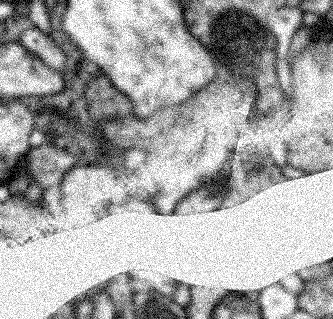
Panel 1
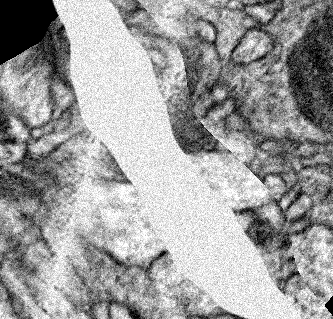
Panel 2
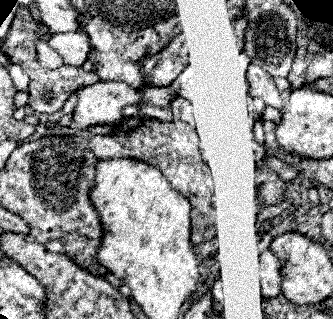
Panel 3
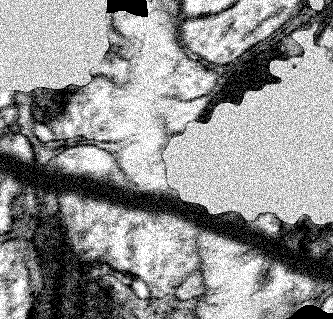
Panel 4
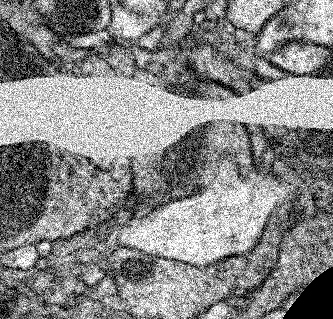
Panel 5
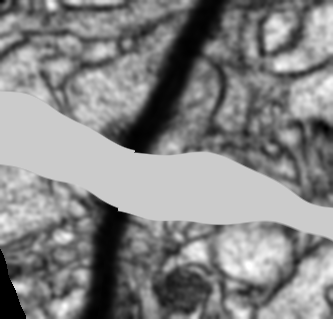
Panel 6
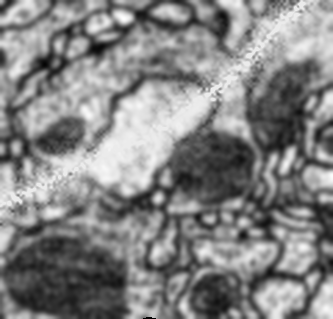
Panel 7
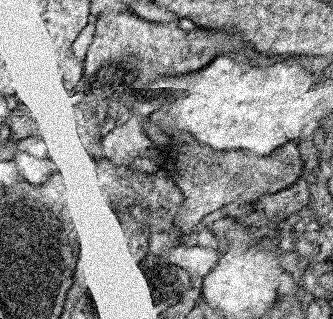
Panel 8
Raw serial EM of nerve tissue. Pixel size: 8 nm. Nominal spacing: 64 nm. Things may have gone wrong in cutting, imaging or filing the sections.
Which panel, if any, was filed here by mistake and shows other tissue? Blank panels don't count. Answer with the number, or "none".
4

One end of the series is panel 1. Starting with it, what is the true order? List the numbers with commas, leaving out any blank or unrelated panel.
1, 3, 8, 6, 5, 2, 7

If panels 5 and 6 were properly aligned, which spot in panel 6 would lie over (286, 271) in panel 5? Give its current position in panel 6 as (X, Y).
(185, 0)

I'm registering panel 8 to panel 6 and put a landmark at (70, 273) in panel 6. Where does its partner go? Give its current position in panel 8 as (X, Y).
(11, 148)

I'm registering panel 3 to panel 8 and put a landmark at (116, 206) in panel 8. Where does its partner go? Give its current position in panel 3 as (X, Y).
(145, 60)

